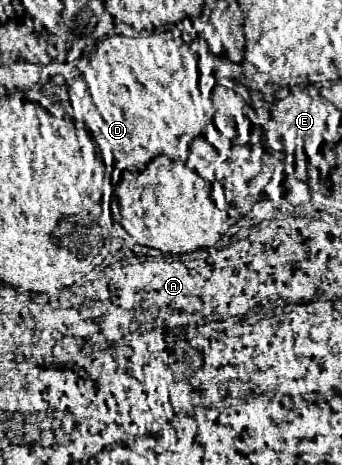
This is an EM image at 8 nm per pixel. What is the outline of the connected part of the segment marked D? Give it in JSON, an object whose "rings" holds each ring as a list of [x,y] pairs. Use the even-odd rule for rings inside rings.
{"rings":[[[172,32],[140,38],[112,36],[102,40],[86,54],[84,62],[78,64],[78,76],[70,82],[70,108],[72,118],[80,122],[96,142],[102,160],[118,172],[140,172],[160,154],[166,154],[172,162],[184,164],[190,144],[198,136],[204,136],[208,124],[198,90],[196,54]]]}

